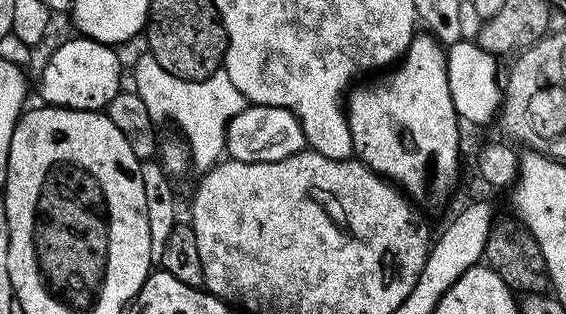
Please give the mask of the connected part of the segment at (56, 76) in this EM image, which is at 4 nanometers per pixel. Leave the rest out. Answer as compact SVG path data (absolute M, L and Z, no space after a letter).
M74 37L67 39L51 56L47 59L47 64L43 67L43 72L39 75L39 95L44 104L52 107L66 107L73 111L97 111L102 112L107 103L119 94L121 84L119 78L123 71L119 68L119 55L114 46L106 43L99 43L95 39L86 37Z

